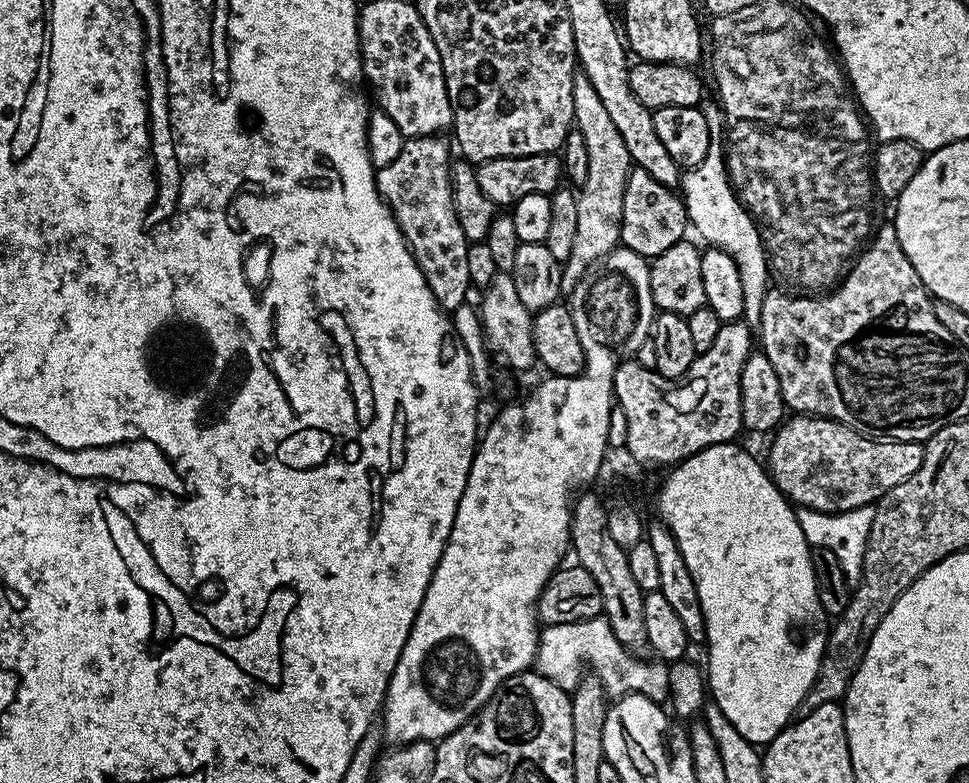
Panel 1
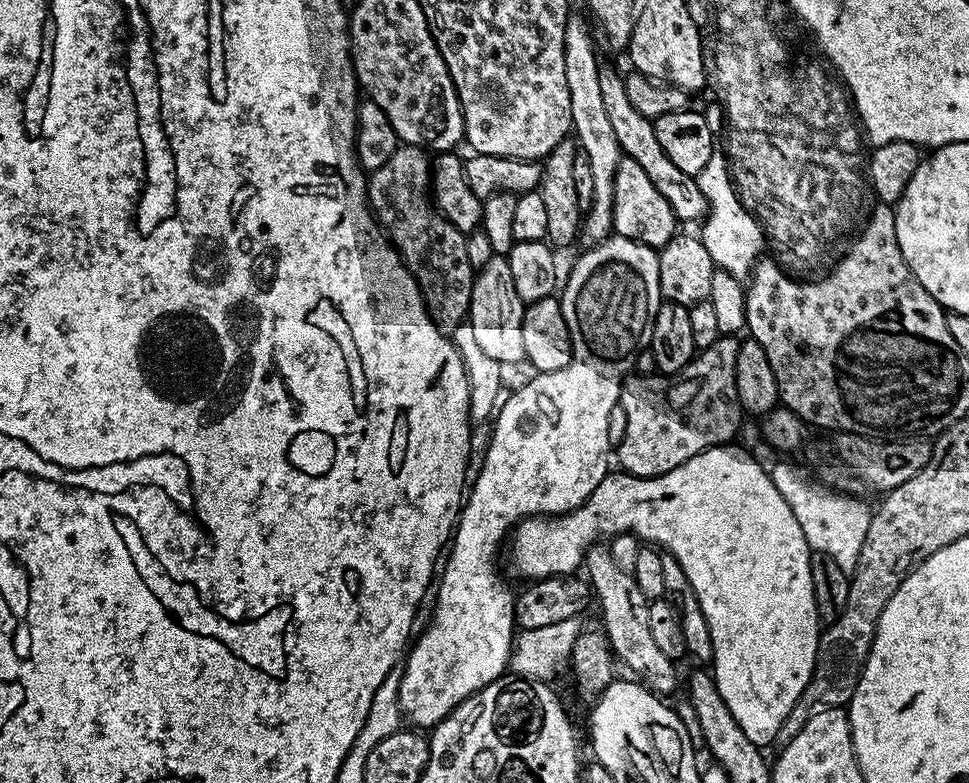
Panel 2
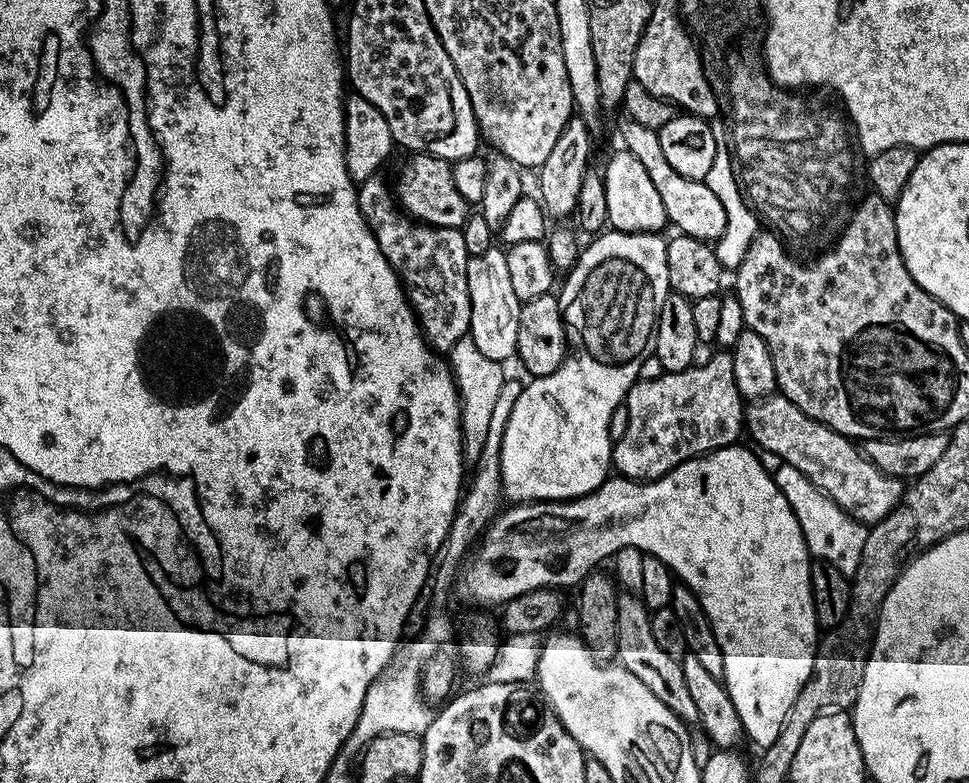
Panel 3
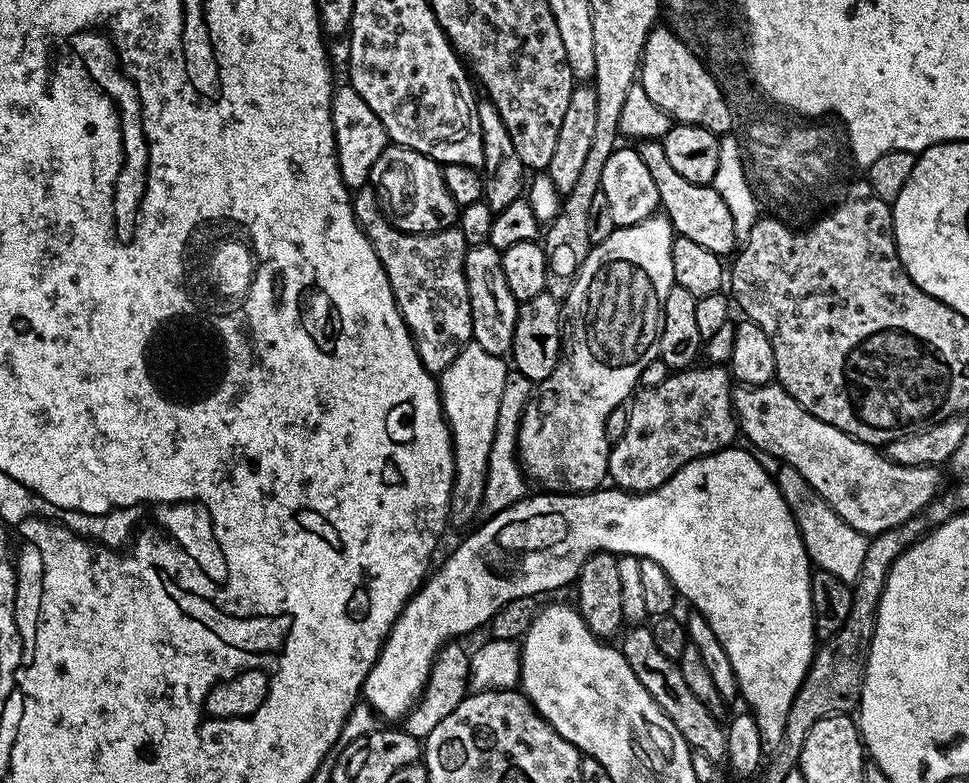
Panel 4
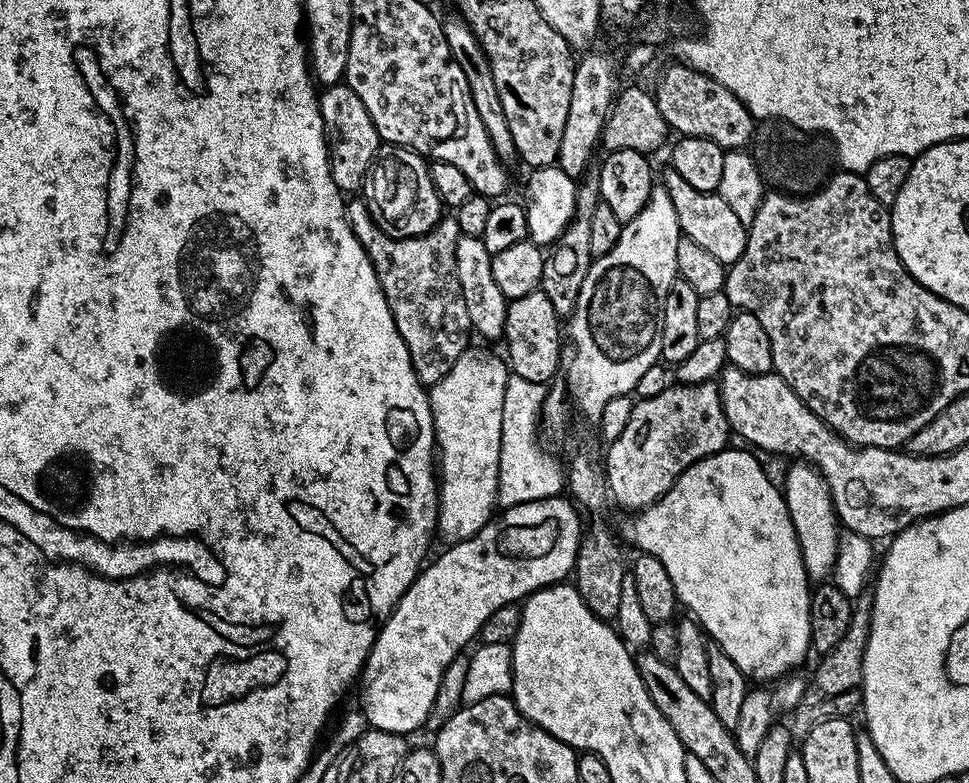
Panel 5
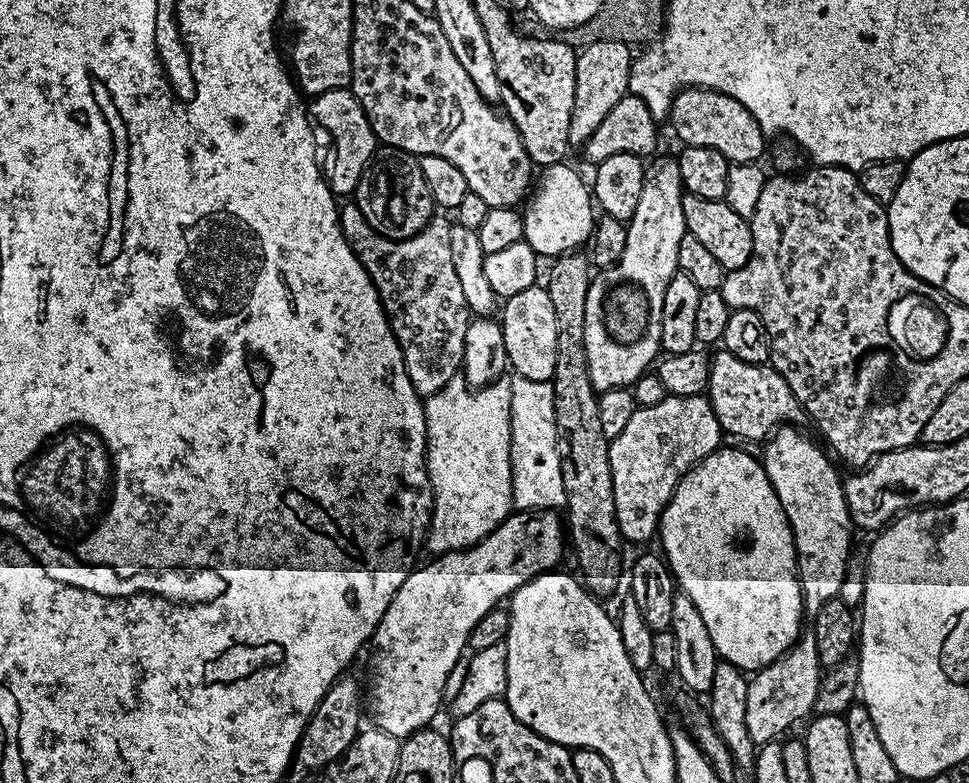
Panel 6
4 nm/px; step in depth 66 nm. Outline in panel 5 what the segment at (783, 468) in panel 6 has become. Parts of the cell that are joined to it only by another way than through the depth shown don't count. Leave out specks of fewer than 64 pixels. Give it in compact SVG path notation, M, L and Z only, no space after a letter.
M796 462L782 480L784 501L790 518L794 522L796 537L800 543L800 553L804 559L804 569L809 581L824 582L831 577L832 567L838 554L842 525L836 519L836 507L828 489L828 481L807 462Z

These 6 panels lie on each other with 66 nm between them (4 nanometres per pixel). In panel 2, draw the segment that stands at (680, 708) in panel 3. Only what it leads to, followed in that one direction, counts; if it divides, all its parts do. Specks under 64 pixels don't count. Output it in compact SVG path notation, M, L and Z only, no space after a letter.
M603 543L594 544L588 549L586 557L586 579L594 598L600 602L600 614L604 618L602 630L612 647L612 655L629 668L631 675L639 683L652 689L653 693L668 698L676 688L677 665L654 642L650 631L650 602L642 590L638 590L638 582L630 572L621 570L610 550Z

